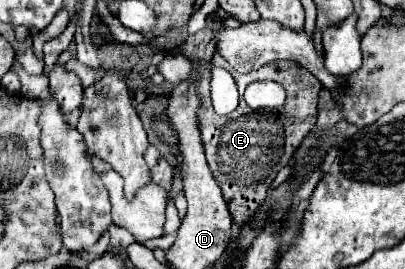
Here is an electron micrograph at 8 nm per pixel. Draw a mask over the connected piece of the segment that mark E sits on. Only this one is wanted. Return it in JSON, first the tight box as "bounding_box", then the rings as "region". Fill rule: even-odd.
{"bounding_box":[199,54,321,226],"region":[[[215,54],[211,66],[221,66],[221,68],[229,70],[231,76],[235,78],[241,94],[243,94],[243,86],[249,86],[251,82],[257,82],[257,80],[273,80],[273,82],[281,84],[287,92],[287,100],[281,108],[249,110],[249,106],[241,98],[235,112],[231,112],[227,116],[219,116],[219,114],[215,114],[213,104],[211,104],[211,90],[209,90],[211,70],[205,68],[201,72],[203,76],[199,82],[199,94],[201,94],[203,106],[199,110],[199,130],[201,130],[203,144],[205,144],[207,164],[217,180],[219,188],[223,190],[223,198],[229,206],[233,222],[237,226],[245,226],[253,218],[259,204],[265,200],[267,190],[269,190],[271,182],[275,180],[277,172],[289,162],[289,158],[299,148],[301,140],[315,126],[321,84],[313,74],[309,74],[303,66],[299,66],[291,60],[277,60],[277,62],[261,66],[259,70],[255,70],[251,74],[239,74],[219,54]]]}

